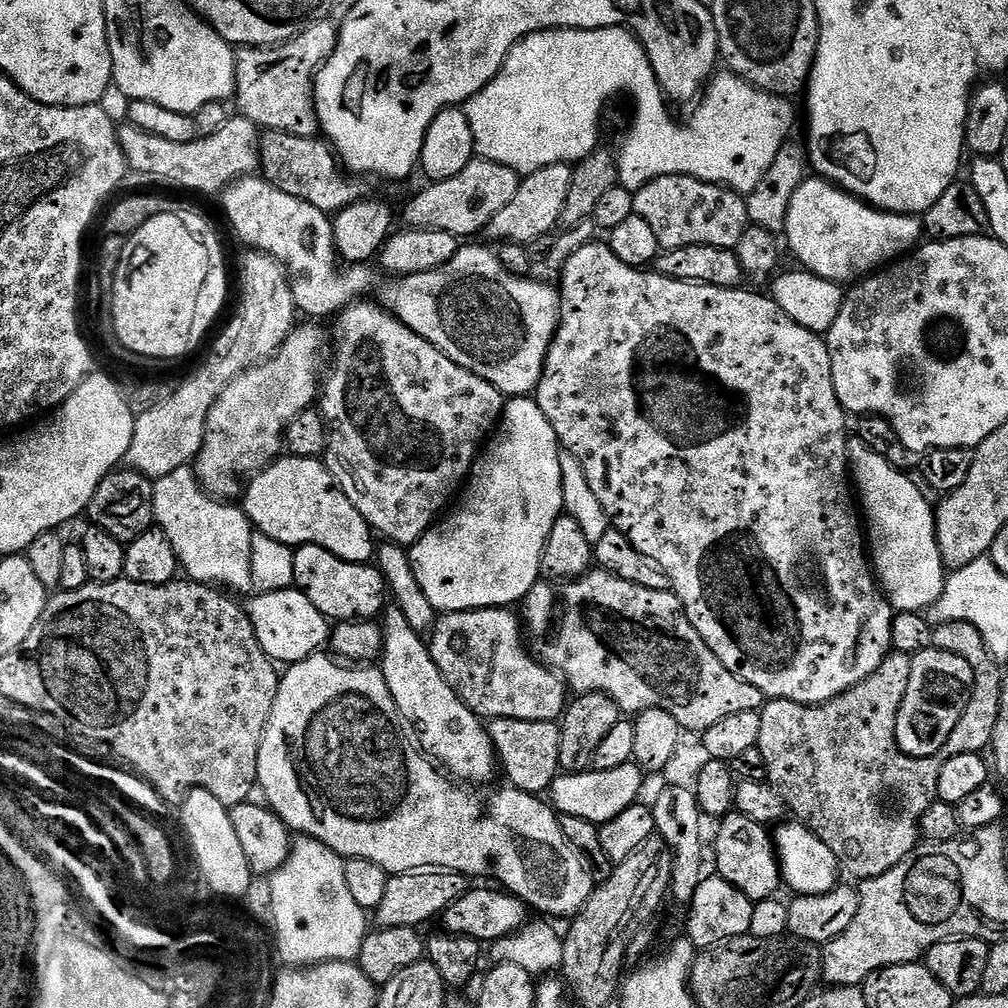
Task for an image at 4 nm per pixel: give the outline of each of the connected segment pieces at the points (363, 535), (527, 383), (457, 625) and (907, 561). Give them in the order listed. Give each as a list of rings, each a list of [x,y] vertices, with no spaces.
[[[281,455],[247,481],[242,507],[259,535],[274,538],[274,542],[282,542],[293,550],[303,544],[322,546],[322,550],[330,550],[330,554],[355,564],[369,563],[376,555],[378,544],[372,528],[354,510],[354,502],[346,498],[319,459]]]
[[[476,244],[470,245],[469,248],[464,248],[464,246],[457,247],[454,258],[450,258],[450,262],[446,262],[434,270],[392,278],[389,281],[389,284],[381,290],[380,296],[384,299],[385,306],[412,331],[409,333],[413,337],[430,342],[439,352],[446,354],[446,358],[450,358],[458,366],[470,370],[478,378],[490,382],[490,386],[494,386],[506,398],[513,396],[531,397],[535,393],[538,382],[542,378],[546,354],[550,350],[552,339],[556,337],[556,327],[560,325],[560,293],[553,285],[531,280],[527,276],[510,274],[510,270],[506,270],[506,266],[502,266],[499,255],[493,249],[491,252],[490,249],[479,248]]]
[[[473,608],[471,612],[443,613],[430,633],[430,651],[434,662],[454,694],[458,694],[461,702],[474,715],[485,721],[502,718],[518,718],[526,722],[559,721],[566,707],[566,685],[557,673],[537,660],[526,647],[521,617],[512,612],[515,611],[508,608]]]
[[[849,439],[848,462],[850,480],[858,493],[858,504],[866,525],[866,548],[870,553],[870,563],[880,591],[896,612],[923,613],[934,602],[938,602],[938,594],[942,594],[946,579],[946,569],[936,541],[936,514],[933,505],[925,498],[921,485],[916,485],[907,476],[907,471],[895,468],[886,458],[868,449],[860,439]]]

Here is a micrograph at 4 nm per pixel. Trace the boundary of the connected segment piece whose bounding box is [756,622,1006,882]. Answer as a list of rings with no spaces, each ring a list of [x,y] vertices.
[[[970,622],[937,624],[932,630],[932,647],[938,650],[946,650],[950,654],[958,654],[958,658],[966,658],[966,662],[970,662],[970,666],[974,670],[974,682],[976,684],[972,688],[972,697],[958,722],[958,726],[954,726],[954,734],[950,734],[950,738],[946,738],[946,746],[942,746],[942,750],[930,758],[922,758],[921,760],[910,758],[906,754],[902,754],[902,750],[896,745],[896,719],[898,718],[898,710],[902,706],[902,698],[906,698],[905,686],[906,682],[910,682],[910,666],[912,665],[912,657],[901,652],[889,652],[887,658],[878,666],[878,670],[874,670],[874,674],[870,674],[862,682],[858,682],[850,690],[838,694],[834,699],[827,700],[825,704],[799,704],[789,700],[769,699],[759,711],[761,730],[758,733],[756,746],[760,748],[762,759],[765,763],[766,783],[780,796],[785,809],[834,852],[841,869],[845,873],[849,872],[850,875],[857,876],[857,881],[860,882],[873,880],[876,876],[886,874],[891,868],[898,866],[898,862],[902,862],[902,858],[906,858],[921,843],[920,819],[922,814],[926,814],[928,807],[937,799],[938,774],[942,770],[944,763],[958,754],[983,753],[992,742],[994,722],[998,720],[1002,687],[1005,685],[1006,680],[1003,680],[1000,674],[1001,665],[988,652],[986,642],[982,642],[982,634],[978,634],[978,630],[974,630],[974,626],[970,626]]]

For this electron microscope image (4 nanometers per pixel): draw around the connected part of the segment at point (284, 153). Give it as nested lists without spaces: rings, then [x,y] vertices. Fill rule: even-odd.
[[[265,131],[260,137],[259,171],[263,179],[278,186],[282,194],[302,198],[302,202],[310,202],[310,206],[318,206],[318,210],[329,214],[341,212],[346,206],[365,199],[366,196],[363,184],[365,181],[360,178],[349,178],[332,145],[316,136],[295,136],[285,132]]]

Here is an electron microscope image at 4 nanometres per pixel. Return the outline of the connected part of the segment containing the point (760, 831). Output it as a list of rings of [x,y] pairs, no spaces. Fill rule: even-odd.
[[[731,811],[727,816],[719,821],[720,829],[716,832],[716,868],[715,875],[721,876],[730,886],[742,890],[746,898],[753,902],[758,900],[770,900],[777,895],[776,892],[782,888],[782,879],[780,873],[780,862],[777,859],[776,846],[773,843],[773,837],[765,825],[751,821],[738,811]]]

